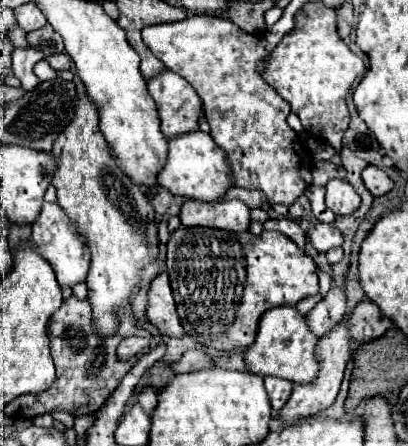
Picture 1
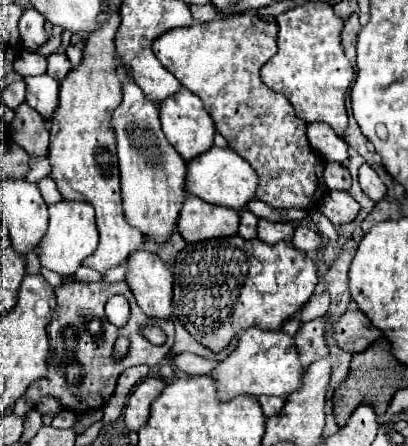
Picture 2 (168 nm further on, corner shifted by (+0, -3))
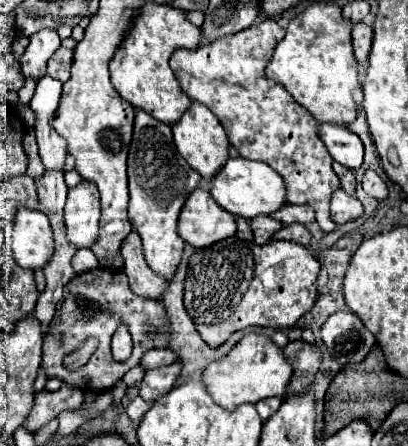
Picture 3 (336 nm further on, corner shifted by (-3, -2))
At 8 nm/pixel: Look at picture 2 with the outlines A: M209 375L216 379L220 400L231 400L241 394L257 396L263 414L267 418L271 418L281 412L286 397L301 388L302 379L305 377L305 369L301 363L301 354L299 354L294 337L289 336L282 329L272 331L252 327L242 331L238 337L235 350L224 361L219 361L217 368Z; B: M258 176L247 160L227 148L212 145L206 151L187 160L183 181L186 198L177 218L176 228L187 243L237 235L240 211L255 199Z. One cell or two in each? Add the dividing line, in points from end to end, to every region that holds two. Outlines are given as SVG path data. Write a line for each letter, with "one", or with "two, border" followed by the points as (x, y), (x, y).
A: two, border (257, 396), (271, 394), (283, 395), (285, 397)
B: two, border (187, 195), (195, 195), (209, 203), (234, 207), (239, 211)

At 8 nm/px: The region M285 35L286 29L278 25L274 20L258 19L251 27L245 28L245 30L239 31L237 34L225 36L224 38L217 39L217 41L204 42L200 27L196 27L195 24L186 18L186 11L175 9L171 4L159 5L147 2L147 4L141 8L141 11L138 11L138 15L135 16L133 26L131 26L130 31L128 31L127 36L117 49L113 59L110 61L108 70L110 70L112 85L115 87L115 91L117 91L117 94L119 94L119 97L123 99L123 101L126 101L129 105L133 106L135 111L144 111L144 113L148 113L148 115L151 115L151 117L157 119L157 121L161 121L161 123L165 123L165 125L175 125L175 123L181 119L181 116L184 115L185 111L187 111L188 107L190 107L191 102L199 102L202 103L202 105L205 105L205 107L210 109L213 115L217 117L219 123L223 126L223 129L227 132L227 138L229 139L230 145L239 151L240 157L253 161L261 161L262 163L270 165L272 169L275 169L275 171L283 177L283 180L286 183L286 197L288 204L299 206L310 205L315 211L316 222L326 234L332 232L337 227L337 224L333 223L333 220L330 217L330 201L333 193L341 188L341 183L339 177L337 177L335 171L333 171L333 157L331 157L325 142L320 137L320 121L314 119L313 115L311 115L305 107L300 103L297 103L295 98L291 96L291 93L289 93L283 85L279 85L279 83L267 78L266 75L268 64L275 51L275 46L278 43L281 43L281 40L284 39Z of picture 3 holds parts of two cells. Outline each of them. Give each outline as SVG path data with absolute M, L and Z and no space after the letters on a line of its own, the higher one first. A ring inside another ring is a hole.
M147 2L133 20L133 26L108 65L110 79L119 97L151 117L173 126L191 105L191 99L181 92L180 85L170 67L175 51L195 51L203 43L200 27L186 18L186 11L171 4Z
M258 19L251 27L217 41L203 42L197 50L180 49L171 56L170 67L180 85L181 92L192 102L199 102L210 109L217 117L230 145L240 153L240 157L261 161L275 169L287 186L287 202L292 205L310 205L316 214L316 222L326 234L332 232L337 224L330 217L330 201L333 193L341 188L339 177L333 171L333 157L320 137L320 121L279 83L267 78L266 72L275 46L281 43L286 29L272 19Z

